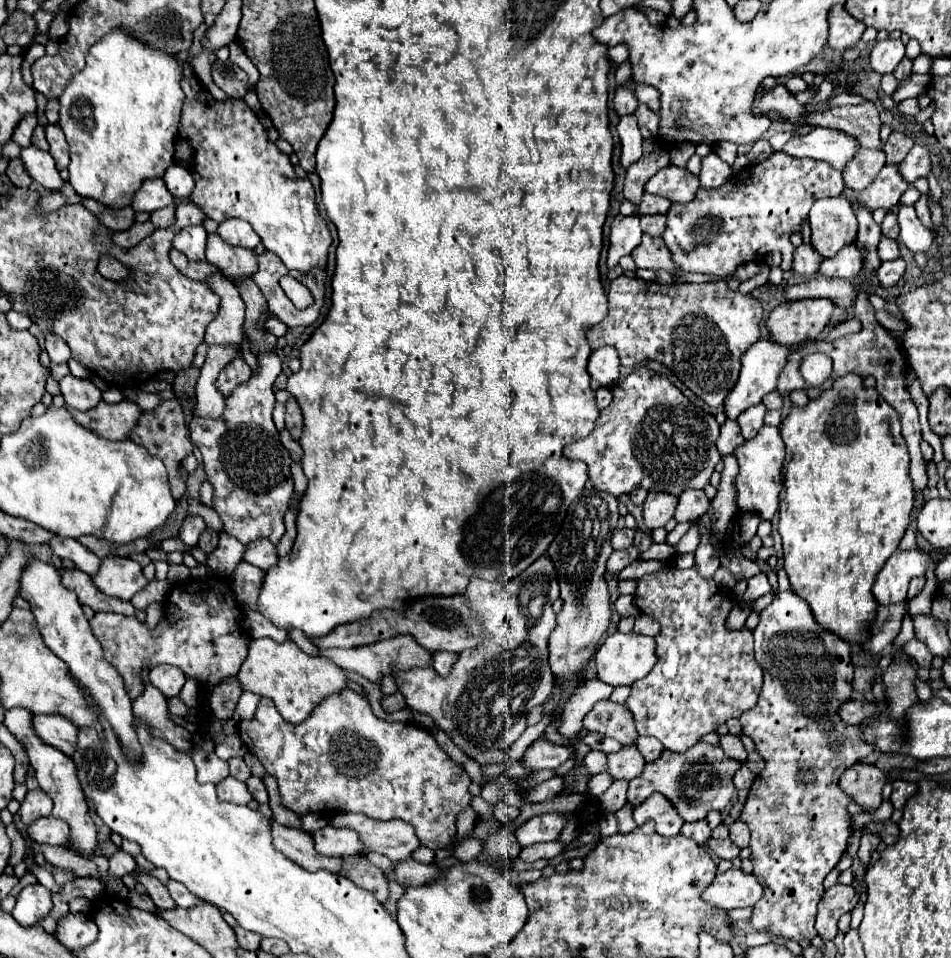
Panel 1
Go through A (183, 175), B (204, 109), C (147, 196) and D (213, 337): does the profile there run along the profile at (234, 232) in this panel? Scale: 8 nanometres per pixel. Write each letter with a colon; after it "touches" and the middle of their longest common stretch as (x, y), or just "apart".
A: apart
B: touches (247, 222)
C: apart
D: apart

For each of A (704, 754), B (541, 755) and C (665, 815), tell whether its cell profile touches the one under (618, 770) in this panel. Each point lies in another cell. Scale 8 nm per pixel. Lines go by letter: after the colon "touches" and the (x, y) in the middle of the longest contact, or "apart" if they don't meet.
A: touches (640, 774)
B: apart
C: apart

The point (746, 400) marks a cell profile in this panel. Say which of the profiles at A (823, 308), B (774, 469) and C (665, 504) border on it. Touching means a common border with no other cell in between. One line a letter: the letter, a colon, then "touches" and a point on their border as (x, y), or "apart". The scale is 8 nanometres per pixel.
A: touches (779, 342)
B: apart
C: apart

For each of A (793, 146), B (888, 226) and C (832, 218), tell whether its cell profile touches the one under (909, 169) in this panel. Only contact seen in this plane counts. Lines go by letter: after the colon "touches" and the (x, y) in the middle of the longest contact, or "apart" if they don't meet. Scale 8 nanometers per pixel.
A: apart
B: apart
C: apart

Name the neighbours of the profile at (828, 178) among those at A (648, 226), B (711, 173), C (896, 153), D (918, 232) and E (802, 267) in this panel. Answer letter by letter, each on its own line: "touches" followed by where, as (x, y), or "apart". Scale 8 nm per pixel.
A: touches (665, 224)
B: touches (719, 187)
C: apart
D: apart
E: touches (793, 257)

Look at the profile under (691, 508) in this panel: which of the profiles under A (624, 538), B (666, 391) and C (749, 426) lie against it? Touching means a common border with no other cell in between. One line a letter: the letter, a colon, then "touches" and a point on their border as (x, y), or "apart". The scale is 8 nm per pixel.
A: apart
B: touches (690, 487)
C: apart

